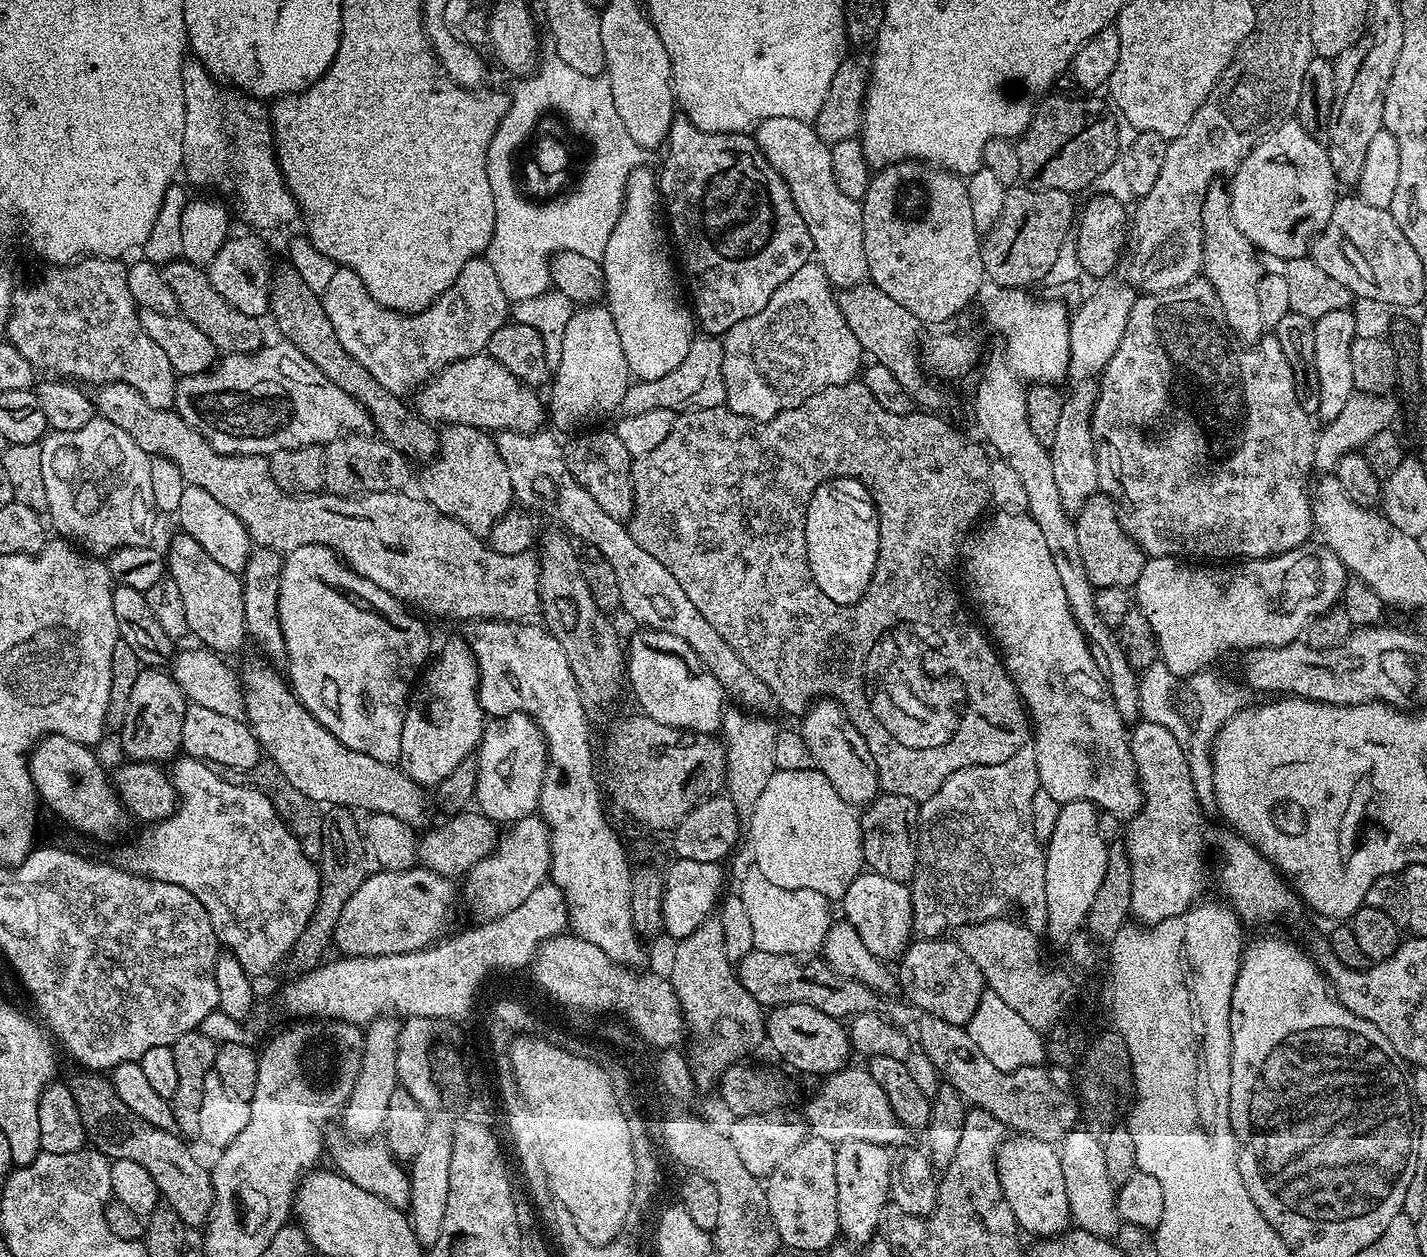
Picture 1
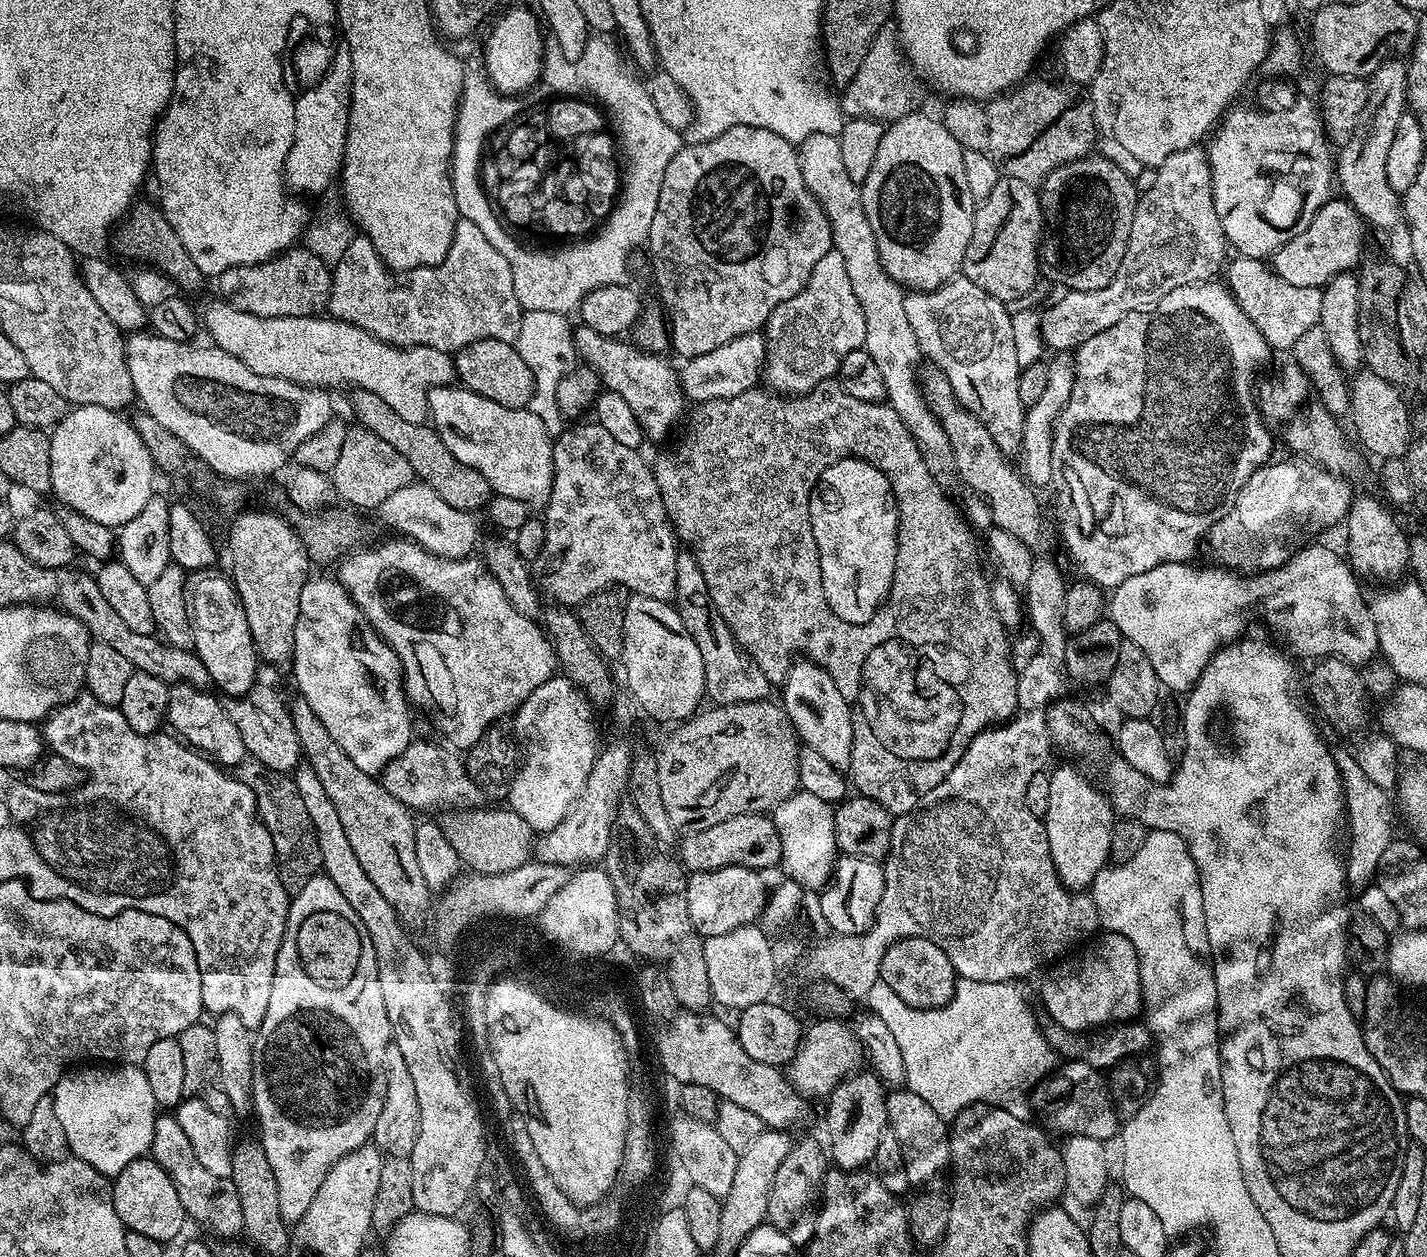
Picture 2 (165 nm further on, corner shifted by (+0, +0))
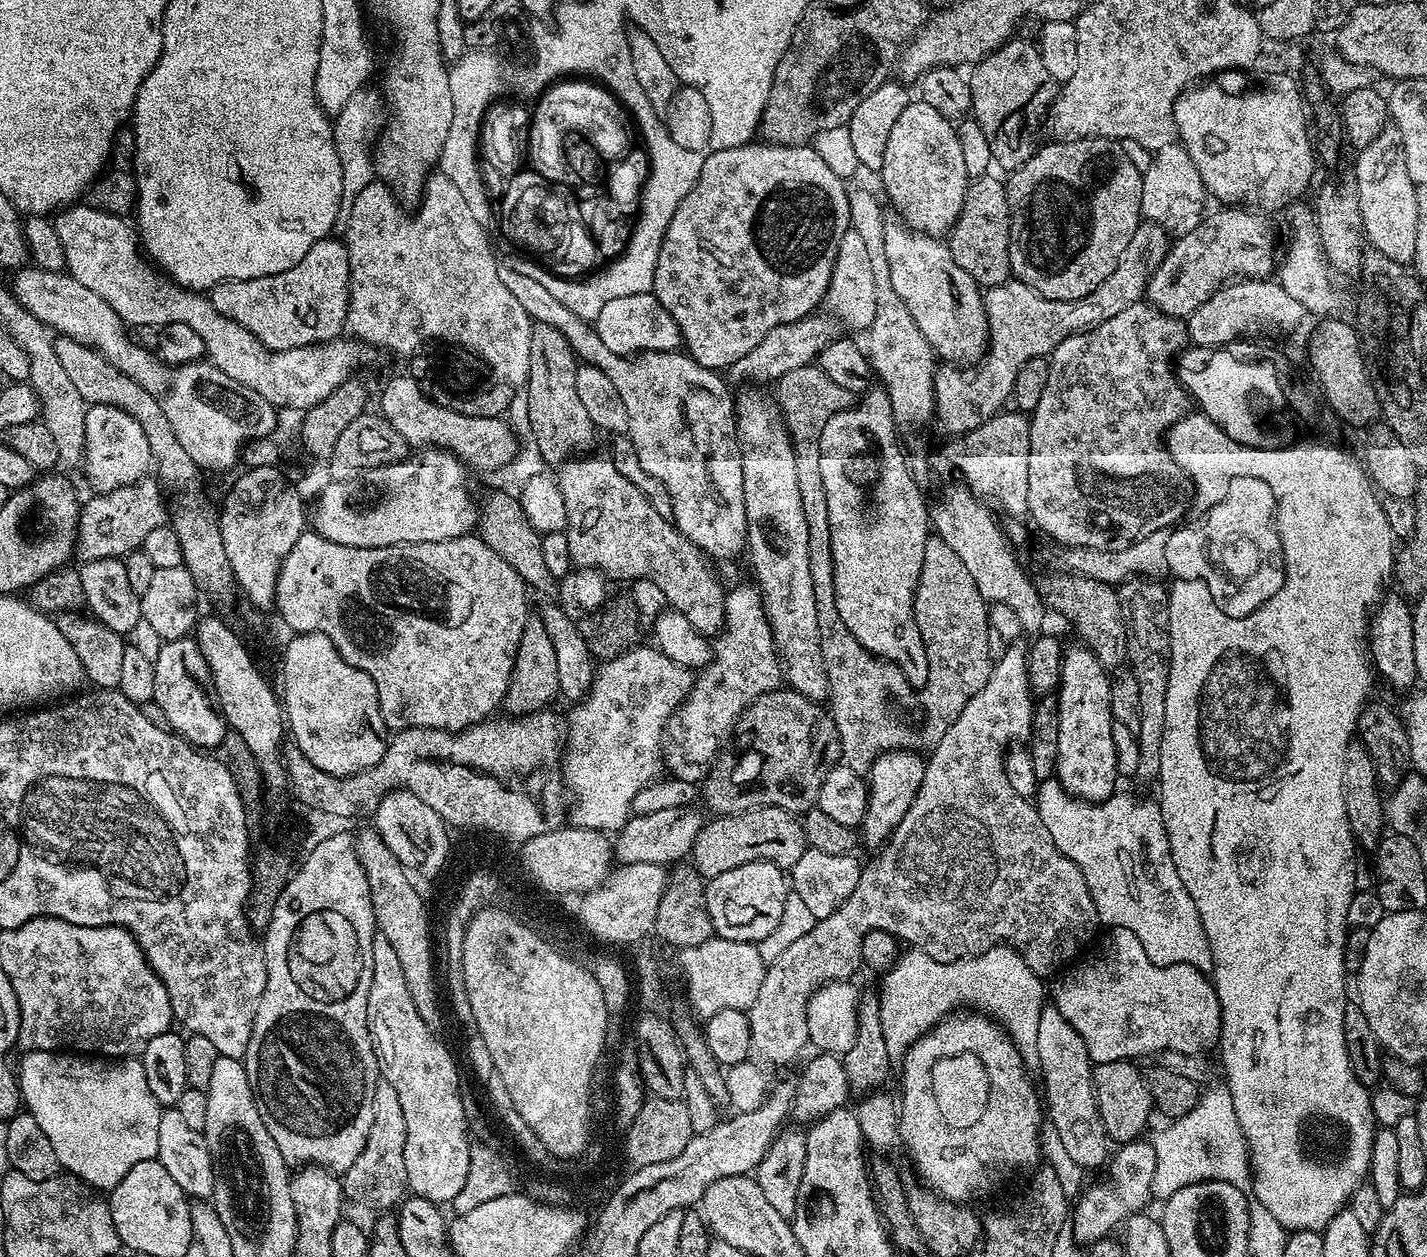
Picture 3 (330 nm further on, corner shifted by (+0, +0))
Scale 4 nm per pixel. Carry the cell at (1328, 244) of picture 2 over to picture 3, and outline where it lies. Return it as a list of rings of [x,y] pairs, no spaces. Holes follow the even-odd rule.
[[[1224,206],[1221,209],[1210,212],[1192,231],[1181,235],[1176,240],[1177,244],[1175,241],[1169,247],[1167,257],[1152,276],[1153,284],[1164,284],[1164,304],[1158,308],[1168,316],[1187,319],[1225,284],[1237,279],[1267,279],[1275,271],[1274,232],[1267,220],[1254,213],[1256,211],[1240,206]]]

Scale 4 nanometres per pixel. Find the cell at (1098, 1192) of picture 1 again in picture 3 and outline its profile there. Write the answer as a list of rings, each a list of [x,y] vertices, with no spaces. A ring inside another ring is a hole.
[[[1045,1006],[1038,1018],[1036,1064],[1044,1075],[1042,1096],[1046,1101],[1047,1119],[1054,1130],[1058,1130],[1058,1138],[1062,1138],[1062,1146],[1069,1161],[1080,1168],[1096,1168],[1100,1163],[1103,1165],[1110,1156],[1110,1141],[1096,1105],[1092,1081],[1094,1065],[1078,1030],[1074,1030],[1074,1026],[1070,1026],[1070,1022],[1066,1022],[1066,1018],[1062,1018],[1054,1006]]]

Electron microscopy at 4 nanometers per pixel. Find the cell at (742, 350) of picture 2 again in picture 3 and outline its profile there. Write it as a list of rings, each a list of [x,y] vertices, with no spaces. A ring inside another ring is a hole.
[[[822,314],[803,316],[800,320],[786,322],[782,326],[774,326],[774,330],[770,330],[770,334],[766,334],[766,338],[762,338],[762,342],[758,342],[758,346],[754,346],[754,350],[750,350],[750,354],[738,358],[738,362],[734,362],[728,367],[727,379],[729,381],[744,380],[740,382],[780,380],[786,374],[790,374],[790,370],[798,370],[802,366],[812,364],[819,357],[820,351],[837,335],[835,327],[837,328],[837,325]]]

